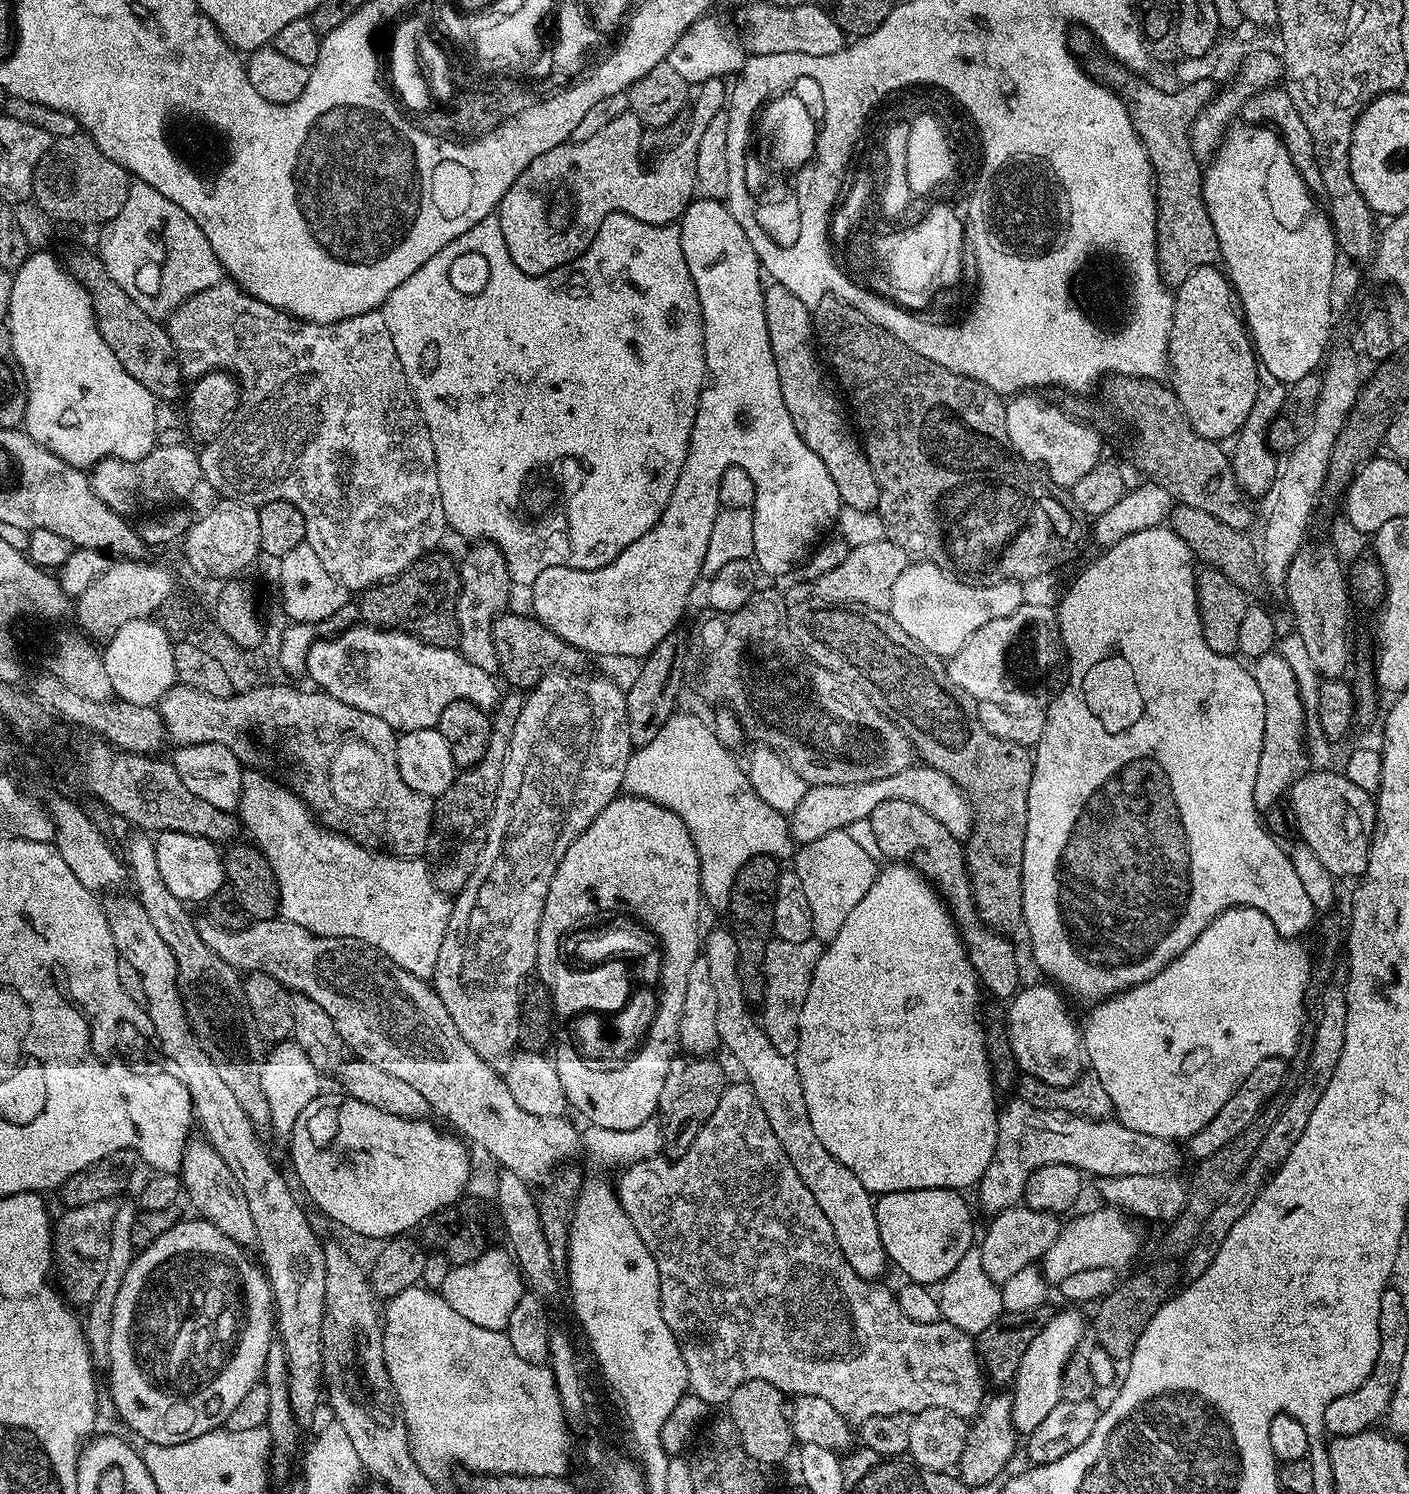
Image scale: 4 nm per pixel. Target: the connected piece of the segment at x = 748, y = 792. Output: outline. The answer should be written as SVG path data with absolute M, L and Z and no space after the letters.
M677 710L671 718L654 734L651 742L639 745L633 751L630 762L626 762L626 778L623 791L629 796L640 796L644 800L654 802L682 818L686 822L686 830L690 830L690 838L694 842L694 850L698 850L700 863L700 890L703 899L720 914L727 913L730 890L734 886L734 878L738 878L738 870L750 862L755 856L791 857L794 852L794 841L789 821L785 813L774 810L758 798L754 786L748 781L747 771L735 760L733 753L724 747L724 743L716 737L713 725L708 724L700 716L692 712Z

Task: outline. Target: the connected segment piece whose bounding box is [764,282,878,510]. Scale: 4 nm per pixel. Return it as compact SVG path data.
M775 282L764 289L764 309L770 350L774 354L778 382L782 386L782 402L786 402L786 410L790 410L794 430L798 430L802 442L806 442L806 446L822 458L830 478L834 478L834 486L838 486L843 507L875 510L878 506L878 482L874 482L874 470L870 470L861 437L842 403L841 393L834 387L818 355L812 330L813 313L796 295L790 294L786 286Z

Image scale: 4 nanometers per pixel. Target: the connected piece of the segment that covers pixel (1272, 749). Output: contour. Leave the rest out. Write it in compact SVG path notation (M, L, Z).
M1279 651L1267 652L1265 656L1259 656L1254 661L1251 669L1253 678L1258 682L1258 690L1262 690L1262 702L1266 706L1266 726L1262 730L1262 754L1258 758L1258 778L1254 778L1254 802L1257 809L1266 810L1270 806L1281 803L1280 796L1289 791L1292 781L1297 779L1296 760L1303 759L1306 748L1306 735L1304 730L1304 717L1306 707L1304 700L1300 697L1300 684L1296 681L1296 672L1292 669L1292 664L1284 656L1279 656Z

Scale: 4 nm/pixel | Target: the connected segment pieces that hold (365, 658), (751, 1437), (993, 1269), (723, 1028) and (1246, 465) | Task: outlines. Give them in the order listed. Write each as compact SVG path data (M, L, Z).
M363 622L357 625L357 628L348 628L329 640L317 638L308 645L306 676L316 683L313 685L319 691L338 698L338 702L346 702L346 706L354 706L358 710L366 710L366 714L374 714L374 718L382 718L382 722L400 734L437 727L442 710L455 700L474 702L474 706L485 710L495 709L500 703L502 689L496 685L497 677L468 662L456 648L430 646L405 632L373 628Z
M761 1380L742 1382L742 1386L738 1386L734 1394L730 1394L726 1411L731 1427L738 1430L742 1438L742 1446L746 1446L746 1454L750 1454L750 1458L754 1458L757 1464L761 1466L780 1464L791 1452L793 1455L794 1437L792 1422L786 1411L786 1396L770 1382Z
M1027 1206L1007 1208L991 1217L984 1237L979 1237L978 1247L982 1256L982 1269L993 1283L1004 1286L1007 1280L1016 1275L1027 1273L1044 1255L1058 1238L1062 1229L1059 1215L1050 1212L1039 1212Z
M727 927L716 928L709 936L707 933L703 937L702 958L706 962L706 966L710 966L710 982L714 982L714 994L718 997L718 1034L721 1045L725 1049L728 1047L729 1054L740 1063L740 1068L744 1071L745 1076L743 1079L748 1087L754 1090L762 1110L766 1110L766 1118L770 1118L770 1130L774 1130L778 1142L782 1142L782 1150L786 1150L786 1158L790 1158L794 1170L798 1170L798 1178L802 1178L802 1182L806 1182L806 1190L810 1190L810 1194L814 1194L814 1202L818 1202L818 1206L822 1206L822 1214L826 1214L830 1226L834 1226L834 1238L838 1242L846 1262L850 1262L852 1269L862 1279L879 1281L880 1275L884 1272L884 1264L889 1263L889 1258L884 1253L882 1238L878 1234L878 1218L873 1193L868 1192L866 1186L862 1186L862 1182L858 1182L858 1178L854 1178L854 1174L850 1170L846 1170L846 1166L842 1166L842 1162L838 1162L838 1158L834 1158L834 1154L830 1154L830 1150L826 1150L826 1146L822 1146L822 1142L818 1142L818 1138L814 1134L814 1126L810 1126L810 1114L806 1110L806 1098L802 1094L802 1082L796 1069L795 1059L774 1050L774 1046L768 1041L761 1021L755 1020L748 1013L750 1000L744 995L742 978L738 974L738 942Z
M1263 370L1258 371L1258 386L1256 387L1256 393L1254 394L1254 406L1250 406L1250 414L1246 414L1246 422L1240 427L1240 431L1236 433L1234 443L1231 445L1233 448L1230 448L1230 461L1234 478L1237 480L1240 489L1243 489L1244 495L1248 498L1253 498L1253 496L1264 498L1268 495L1270 484L1268 475L1272 472L1272 459L1274 459L1274 453L1268 446L1267 434L1271 428L1271 424L1282 416L1287 402L1288 388L1285 384L1278 378L1274 378L1274 374L1270 374Z

